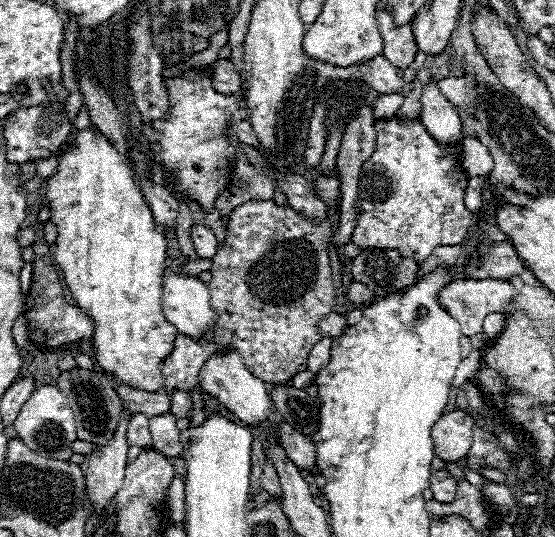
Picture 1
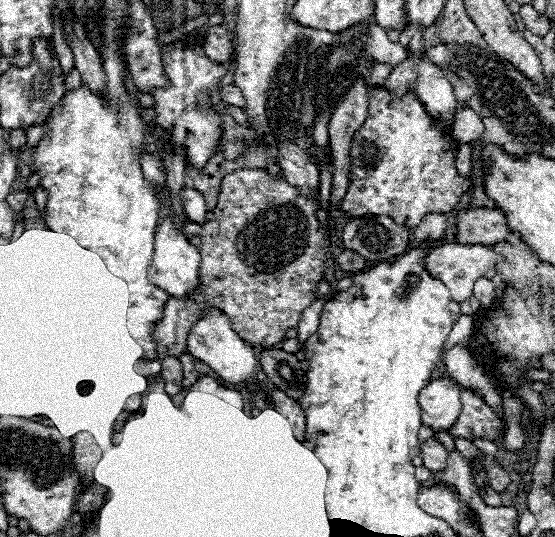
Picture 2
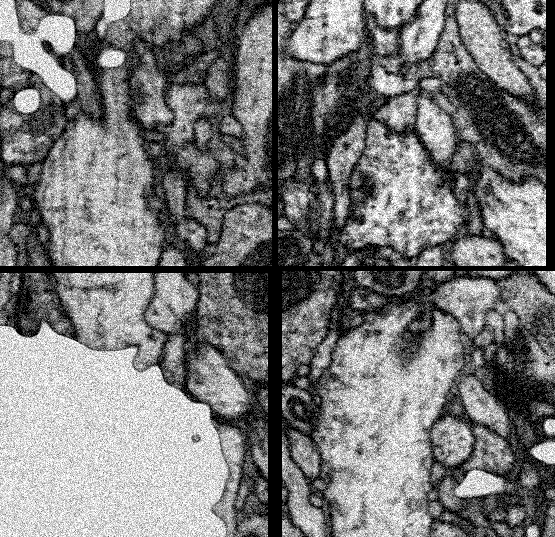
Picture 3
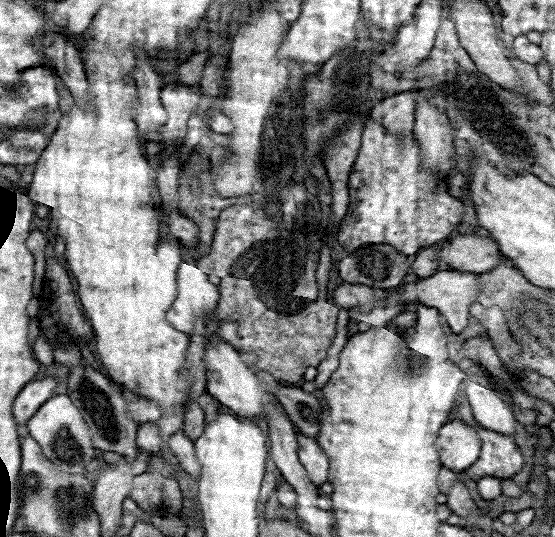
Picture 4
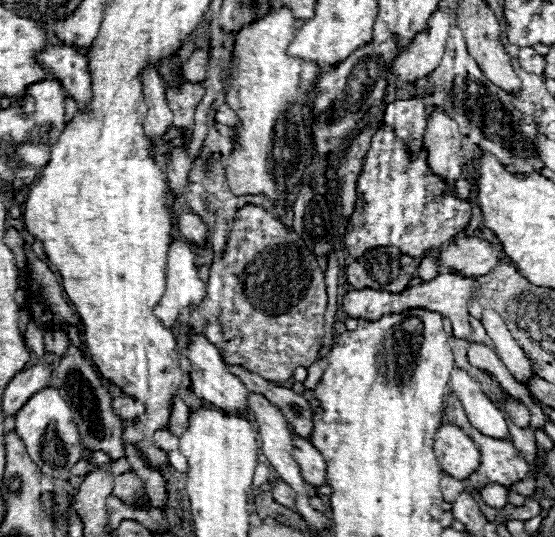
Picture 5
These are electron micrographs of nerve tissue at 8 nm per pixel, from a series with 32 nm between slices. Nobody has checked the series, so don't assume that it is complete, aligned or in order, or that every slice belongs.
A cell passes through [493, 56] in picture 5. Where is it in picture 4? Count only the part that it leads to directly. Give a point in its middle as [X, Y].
[477, 32]

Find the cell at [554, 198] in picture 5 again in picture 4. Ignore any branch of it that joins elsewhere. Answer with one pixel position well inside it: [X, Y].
[548, 240]

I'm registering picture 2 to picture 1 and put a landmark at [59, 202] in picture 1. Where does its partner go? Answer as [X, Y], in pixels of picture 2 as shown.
[51, 165]

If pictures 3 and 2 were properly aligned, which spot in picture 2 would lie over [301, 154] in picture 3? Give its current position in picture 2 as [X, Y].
[302, 122]

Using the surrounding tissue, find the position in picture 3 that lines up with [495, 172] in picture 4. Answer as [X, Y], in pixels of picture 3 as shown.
[498, 174]

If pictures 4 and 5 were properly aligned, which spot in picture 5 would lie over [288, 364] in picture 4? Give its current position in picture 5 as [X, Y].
[277, 365]

